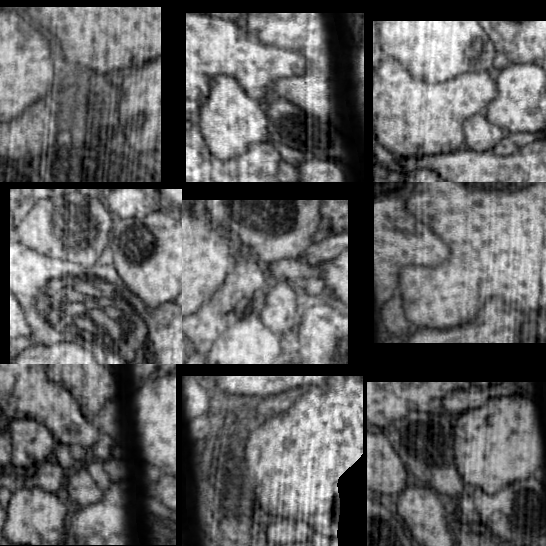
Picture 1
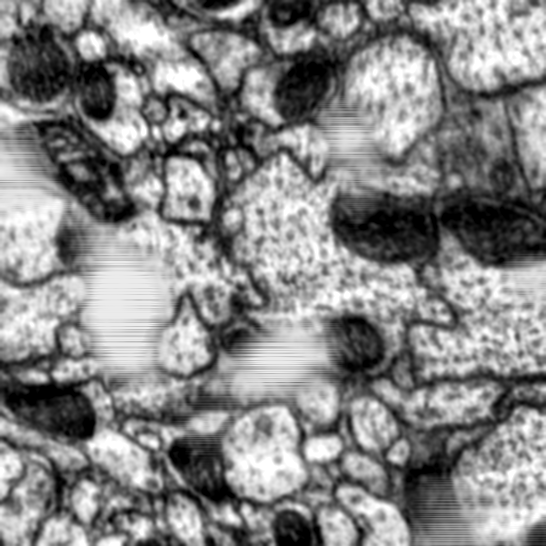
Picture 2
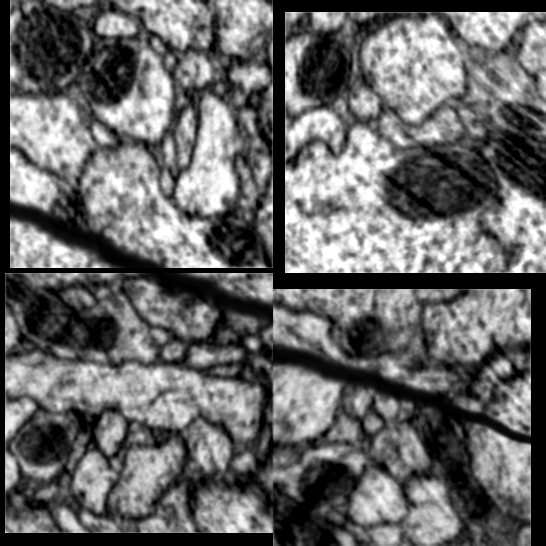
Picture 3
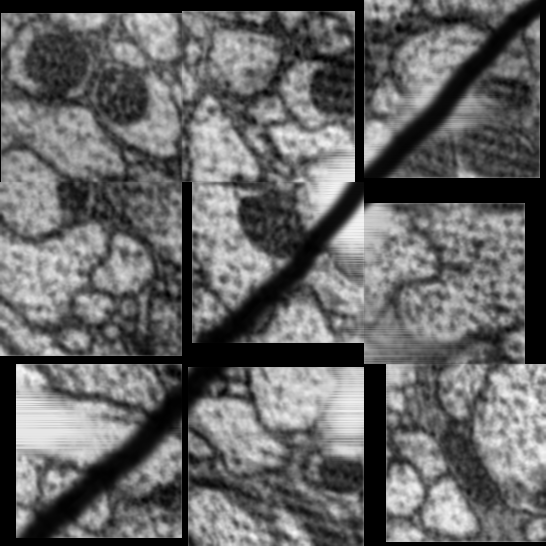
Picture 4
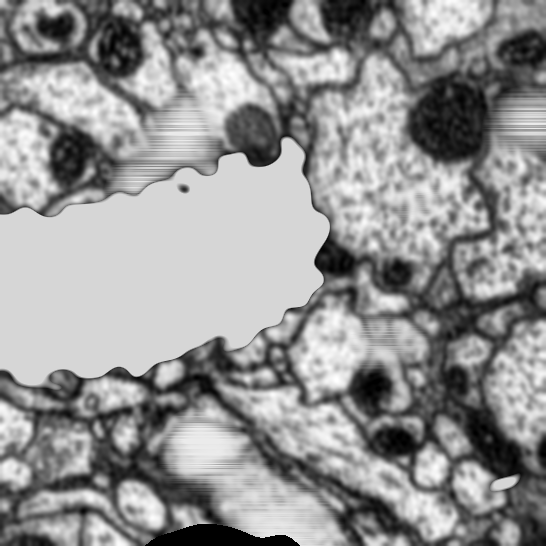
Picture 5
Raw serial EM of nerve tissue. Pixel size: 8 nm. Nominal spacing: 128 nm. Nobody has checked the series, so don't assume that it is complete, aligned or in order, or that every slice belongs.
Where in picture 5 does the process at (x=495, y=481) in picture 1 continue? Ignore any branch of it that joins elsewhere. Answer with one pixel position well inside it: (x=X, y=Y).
(x=336, y=342)

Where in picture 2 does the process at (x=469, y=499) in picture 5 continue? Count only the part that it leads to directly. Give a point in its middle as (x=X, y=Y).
(x=388, y=542)

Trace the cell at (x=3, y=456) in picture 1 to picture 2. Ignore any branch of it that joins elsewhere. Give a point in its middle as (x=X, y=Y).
(x=157, y=109)

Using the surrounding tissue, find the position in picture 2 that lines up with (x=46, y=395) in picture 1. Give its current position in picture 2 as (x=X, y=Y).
(x=189, y=70)

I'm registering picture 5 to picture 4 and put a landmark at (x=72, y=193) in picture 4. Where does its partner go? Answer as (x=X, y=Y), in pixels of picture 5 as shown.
(x=72, y=168)

